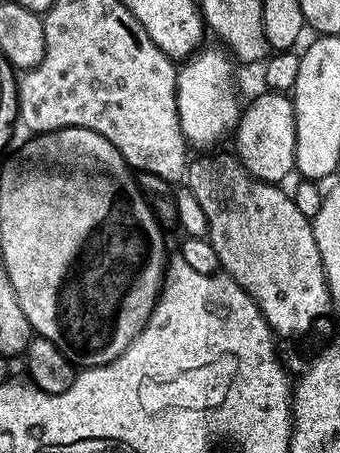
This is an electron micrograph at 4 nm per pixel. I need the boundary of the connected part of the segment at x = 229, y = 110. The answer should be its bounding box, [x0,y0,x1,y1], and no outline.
[177,47,243,150]

